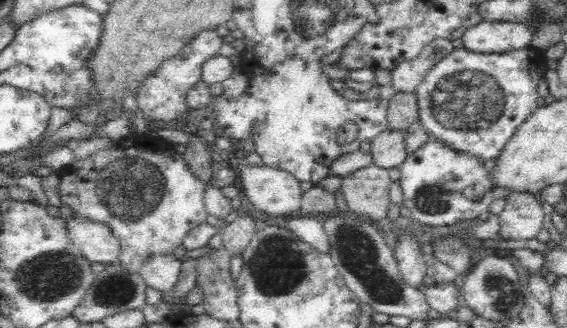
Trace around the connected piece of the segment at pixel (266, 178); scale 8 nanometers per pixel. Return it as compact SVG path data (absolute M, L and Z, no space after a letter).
M245 156L238 162L241 192L257 210L272 217L300 209L304 192L293 175L267 166L253 166Z

